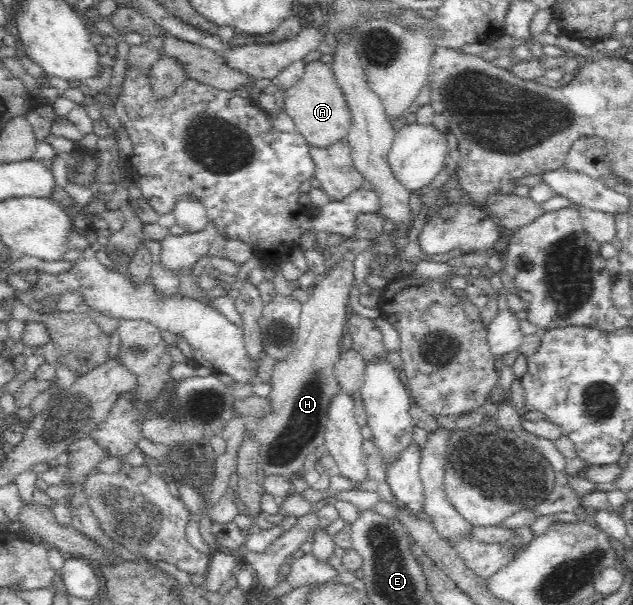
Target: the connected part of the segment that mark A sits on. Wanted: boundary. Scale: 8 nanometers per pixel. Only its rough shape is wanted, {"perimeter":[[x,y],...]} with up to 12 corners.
{"perimeter":[[305,64],[284,91],[308,144],[326,148],[353,124],[330,64]]}

